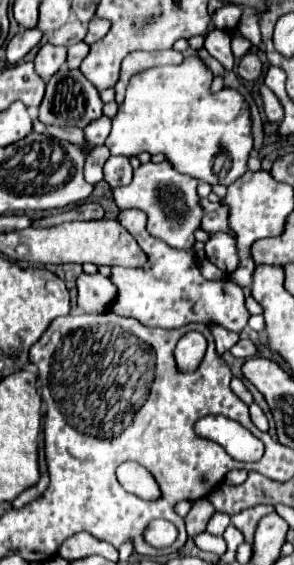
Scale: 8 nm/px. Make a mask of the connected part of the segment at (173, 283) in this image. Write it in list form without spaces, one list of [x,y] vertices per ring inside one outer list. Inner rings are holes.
[[[122,210],[118,222],[136,236],[140,248],[148,254],[148,262],[140,268],[112,268],[112,282],[118,286],[118,298],[112,306],[114,314],[132,316],[144,326],[178,328],[188,322],[216,320],[232,332],[240,332],[250,318],[244,304],[244,292],[230,280],[210,282],[200,274],[196,258],[188,252],[180,252],[156,240],[146,230],[146,216],[140,210]]]

